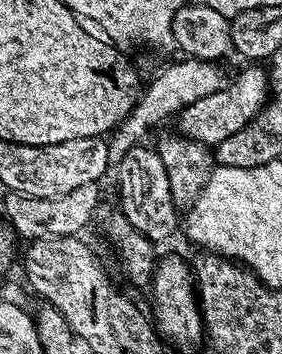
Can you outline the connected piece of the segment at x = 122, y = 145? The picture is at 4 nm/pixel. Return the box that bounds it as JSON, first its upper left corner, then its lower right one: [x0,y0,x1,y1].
[106,57,229,168]

